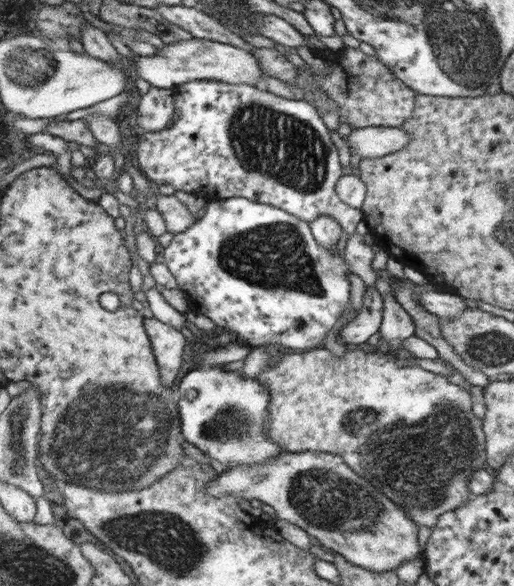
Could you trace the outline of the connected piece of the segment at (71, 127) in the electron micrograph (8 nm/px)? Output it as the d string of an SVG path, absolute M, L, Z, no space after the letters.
M54 119L42 133L50 133L50 135L56 135L68 142L76 142L78 145L91 146L98 151L110 151L110 147L98 142L90 133L90 126L86 120L58 121Z

